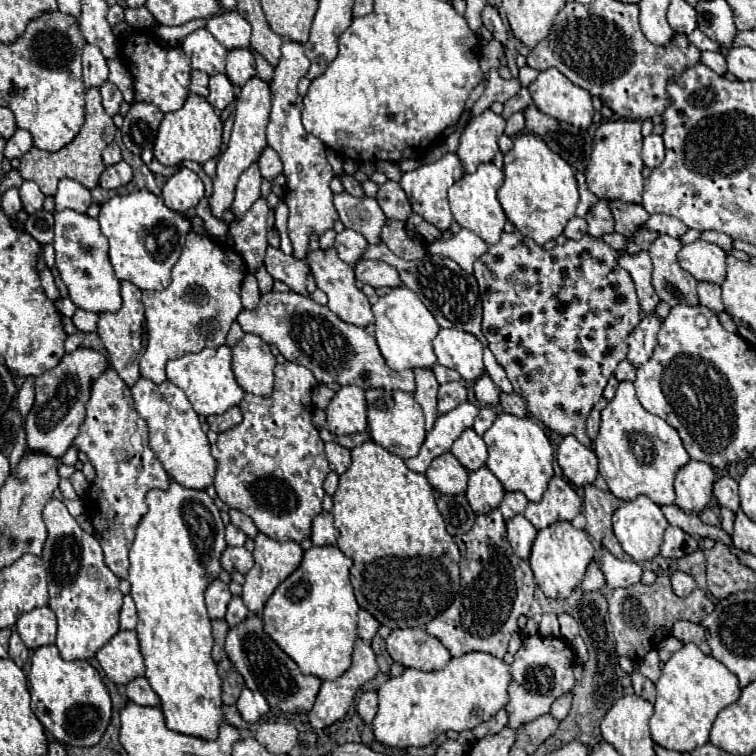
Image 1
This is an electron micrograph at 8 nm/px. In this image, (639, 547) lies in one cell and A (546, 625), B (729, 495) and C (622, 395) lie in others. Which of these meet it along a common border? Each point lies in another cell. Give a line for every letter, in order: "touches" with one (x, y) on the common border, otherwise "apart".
A: apart
B: apart
C: touches (646, 496)

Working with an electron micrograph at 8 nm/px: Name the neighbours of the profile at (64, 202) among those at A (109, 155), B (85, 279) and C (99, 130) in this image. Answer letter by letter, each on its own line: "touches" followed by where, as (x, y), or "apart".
A: apart
B: touches (72, 210)
C: touches (72, 180)

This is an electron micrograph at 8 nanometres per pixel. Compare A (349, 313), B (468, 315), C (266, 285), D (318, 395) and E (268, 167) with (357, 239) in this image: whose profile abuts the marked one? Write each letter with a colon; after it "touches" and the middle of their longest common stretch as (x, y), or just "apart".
A: touches (340, 257)
B: touches (364, 251)
C: apart
D: apart
E: apart

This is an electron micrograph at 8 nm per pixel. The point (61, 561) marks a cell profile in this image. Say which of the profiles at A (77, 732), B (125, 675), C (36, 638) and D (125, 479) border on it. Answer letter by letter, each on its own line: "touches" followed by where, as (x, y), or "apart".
A: touches (63, 658)
B: touches (105, 644)
C: touches (56, 620)
D: touches (103, 557)

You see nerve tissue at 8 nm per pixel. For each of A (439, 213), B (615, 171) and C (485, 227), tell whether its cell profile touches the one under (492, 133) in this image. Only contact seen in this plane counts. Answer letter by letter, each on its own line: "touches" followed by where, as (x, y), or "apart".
A: touches (460, 162)
B: apart
C: touches (476, 167)

